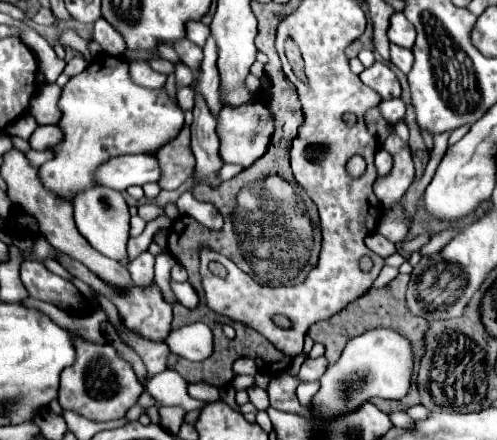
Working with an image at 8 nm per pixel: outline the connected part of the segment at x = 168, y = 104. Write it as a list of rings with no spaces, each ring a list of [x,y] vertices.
[[[106,54],[96,56],[84,72],[80,72],[78,76],[72,76],[66,82],[60,94],[60,112],[62,116],[60,116],[58,128],[62,130],[64,138],[56,146],[52,146],[54,158],[50,162],[44,162],[38,168],[38,174],[50,192],[54,192],[58,198],[68,202],[72,202],[76,194],[98,186],[96,170],[100,164],[122,154],[156,154],[164,144],[172,142],[178,136],[184,124],[184,112],[170,98],[166,88],[148,90],[148,88],[136,86],[128,74],[128,64],[122,58],[106,56]]]

